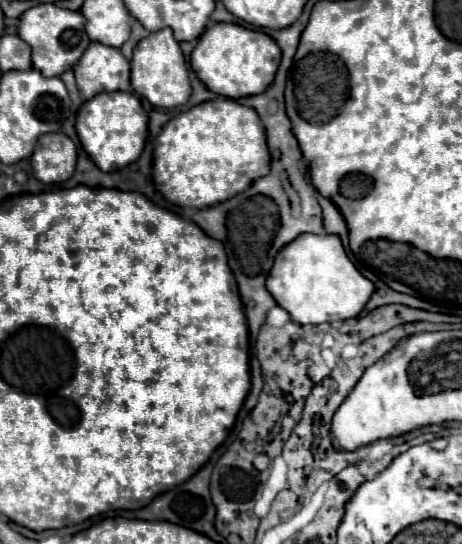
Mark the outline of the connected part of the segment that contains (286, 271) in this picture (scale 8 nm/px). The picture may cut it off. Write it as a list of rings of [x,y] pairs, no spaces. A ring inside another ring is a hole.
[[[300,234],[300,238],[284,246],[276,256],[266,288],[276,304],[282,306],[298,324],[322,324],[354,318],[362,312],[374,292],[374,284],[358,272],[336,234]]]

